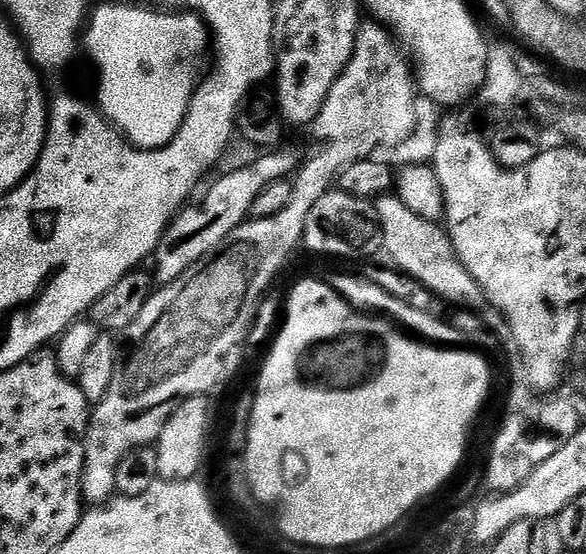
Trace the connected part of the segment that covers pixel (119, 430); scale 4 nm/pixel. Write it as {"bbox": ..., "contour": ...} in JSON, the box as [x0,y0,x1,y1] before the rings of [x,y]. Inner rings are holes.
{"bbox":[83,21,419,505],"contour":[[[374,21],[364,22],[355,37],[355,52],[351,54],[349,65],[341,77],[337,77],[333,89],[329,89],[329,97],[325,97],[325,105],[313,124],[315,135],[323,148],[308,163],[306,160],[298,168],[287,207],[275,216],[248,218],[247,222],[233,229],[227,242],[218,251],[197,261],[197,265],[177,277],[177,281],[160,286],[152,293],[137,321],[133,321],[133,325],[125,332],[126,338],[132,339],[131,348],[122,352],[113,385],[109,385],[109,393],[105,393],[102,401],[94,404],[91,423],[87,427],[83,470],[84,504],[102,505],[116,498],[117,465],[121,465],[129,453],[140,447],[151,447],[158,440],[161,429],[165,429],[169,417],[179,408],[180,401],[192,399],[194,395],[210,396],[211,391],[217,390],[230,375],[238,373],[243,363],[243,346],[251,335],[251,322],[255,319],[259,298],[266,293],[275,274],[286,265],[287,258],[295,250],[300,250],[305,221],[313,205],[317,205],[317,201],[321,201],[321,197],[325,197],[340,182],[343,172],[358,159],[372,158],[382,147],[395,147],[414,133],[415,122],[419,119],[415,95],[417,99],[413,67],[400,40],[388,28]]]}

